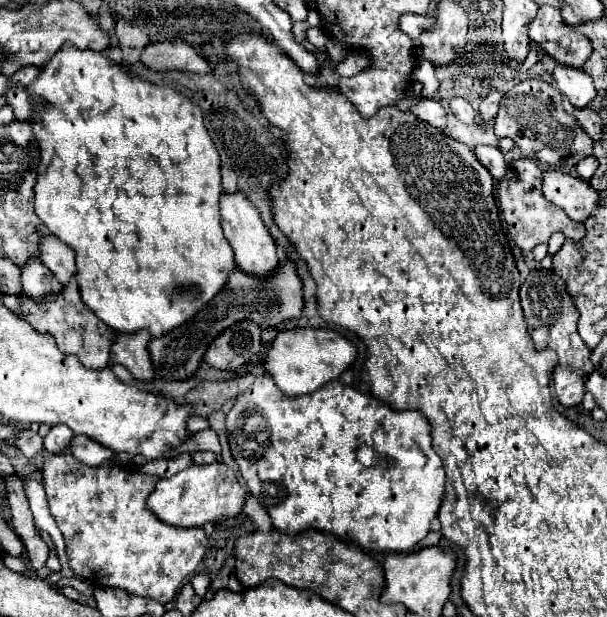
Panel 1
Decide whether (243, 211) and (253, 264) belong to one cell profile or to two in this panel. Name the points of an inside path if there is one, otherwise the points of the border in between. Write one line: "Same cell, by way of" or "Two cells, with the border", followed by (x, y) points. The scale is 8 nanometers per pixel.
Same cell, by way of (246, 239)

